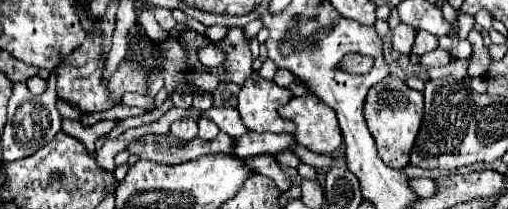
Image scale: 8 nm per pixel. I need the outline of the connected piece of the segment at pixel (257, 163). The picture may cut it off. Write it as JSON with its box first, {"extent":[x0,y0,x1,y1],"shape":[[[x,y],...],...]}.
{"extent":[240,154,290,192],"shape":[[[260,154],[260,156],[250,156],[250,158],[240,158],[242,162],[244,162],[244,166],[248,166],[250,170],[254,170],[254,172],[260,172],[260,174],[264,174],[264,176],[270,176],[278,186],[280,186],[280,190],[282,192],[286,192],[288,188],[290,188],[290,178],[280,170],[280,166],[278,166],[278,162],[276,162],[276,158],[274,156],[270,156],[270,154]]]}

